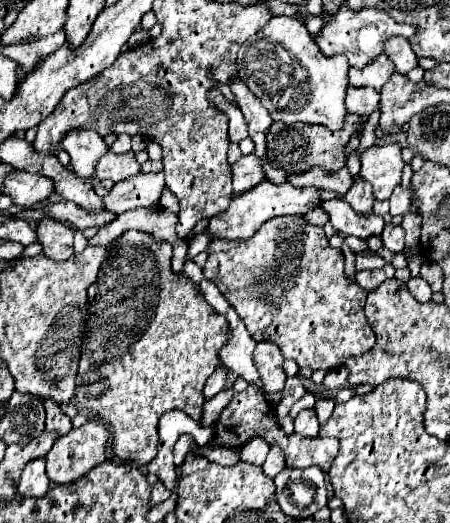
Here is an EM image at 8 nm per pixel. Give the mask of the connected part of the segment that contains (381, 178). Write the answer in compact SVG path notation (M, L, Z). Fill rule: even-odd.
M400 144L372 146L362 152L362 170L360 176L368 180L374 188L374 198L388 200L392 190L402 180L402 148Z

